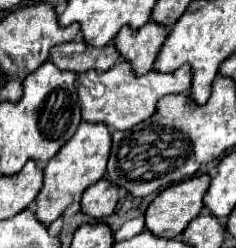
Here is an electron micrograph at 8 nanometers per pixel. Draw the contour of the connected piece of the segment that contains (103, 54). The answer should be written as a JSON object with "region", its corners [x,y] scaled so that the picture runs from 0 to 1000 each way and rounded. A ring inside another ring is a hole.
{"region":[[[322,157],[297,173],[237,181],[212,206],[212,238],[229,246],[229,262],[246,262],[246,278],[271,286],[314,286],[314,294],[356,294],[373,278],[458,286],[475,262],[500,254],[508,214],[475,173],[432,198],[381,198],[381,181],[364,181],[347,157],[339,165]]]}

